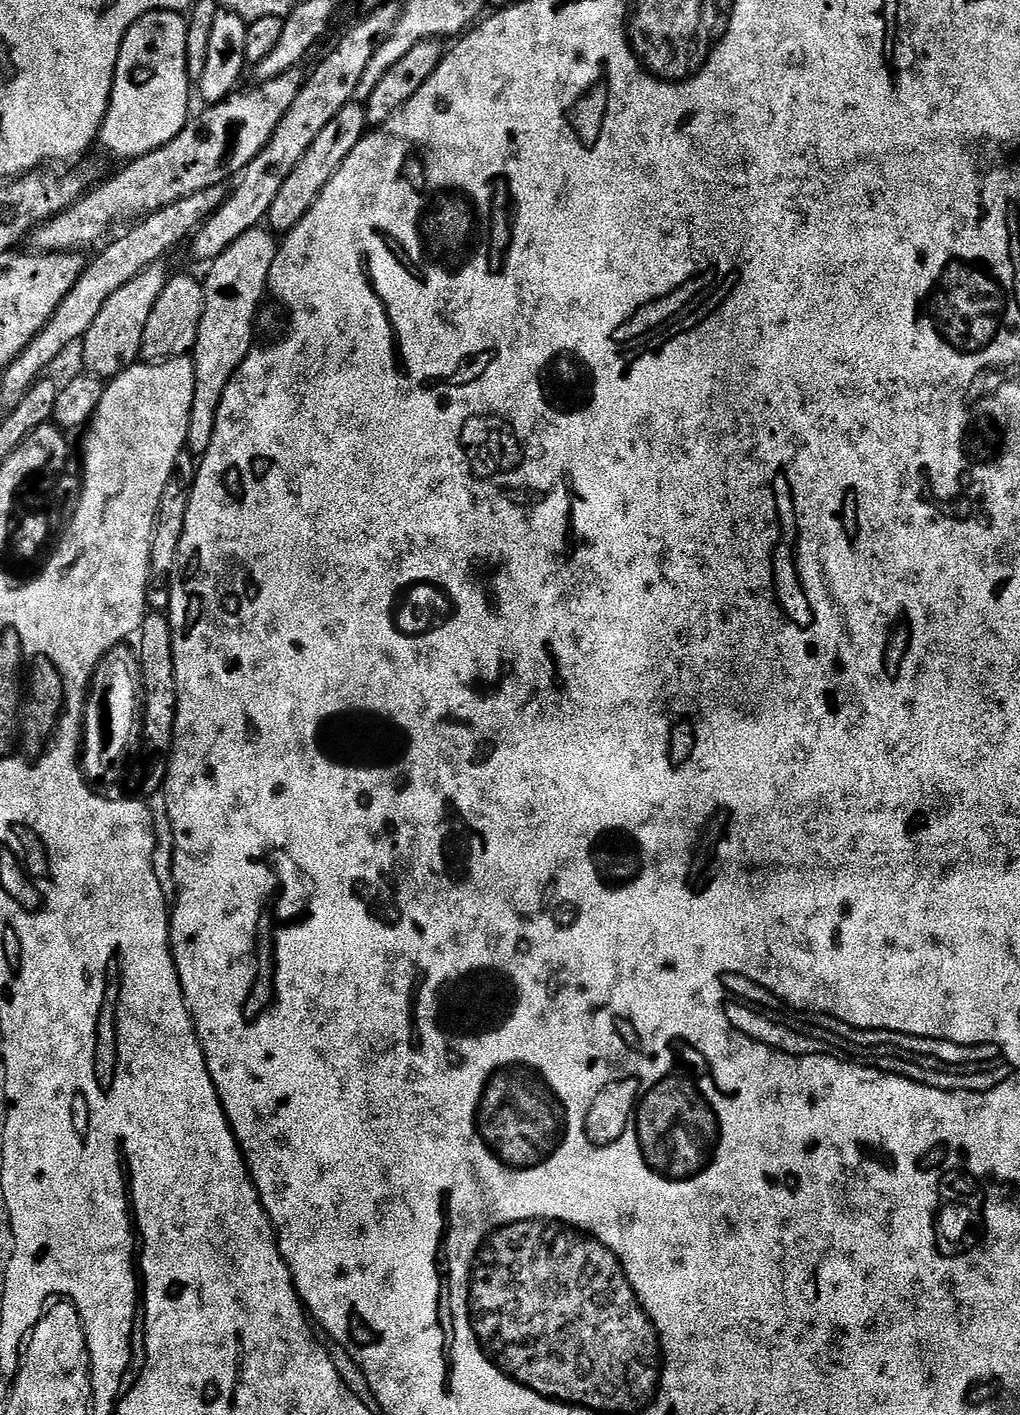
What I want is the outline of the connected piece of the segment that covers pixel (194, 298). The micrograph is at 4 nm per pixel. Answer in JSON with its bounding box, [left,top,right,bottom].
[140,275,203,364]

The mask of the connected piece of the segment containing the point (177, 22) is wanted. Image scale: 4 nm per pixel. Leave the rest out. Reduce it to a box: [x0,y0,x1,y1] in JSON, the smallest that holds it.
[98,12,188,162]

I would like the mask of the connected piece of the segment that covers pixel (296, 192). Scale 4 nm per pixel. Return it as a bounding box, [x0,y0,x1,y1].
[266,103,369,234]

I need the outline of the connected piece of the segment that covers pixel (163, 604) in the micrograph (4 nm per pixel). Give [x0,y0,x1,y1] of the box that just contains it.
[148,450,198,613]

